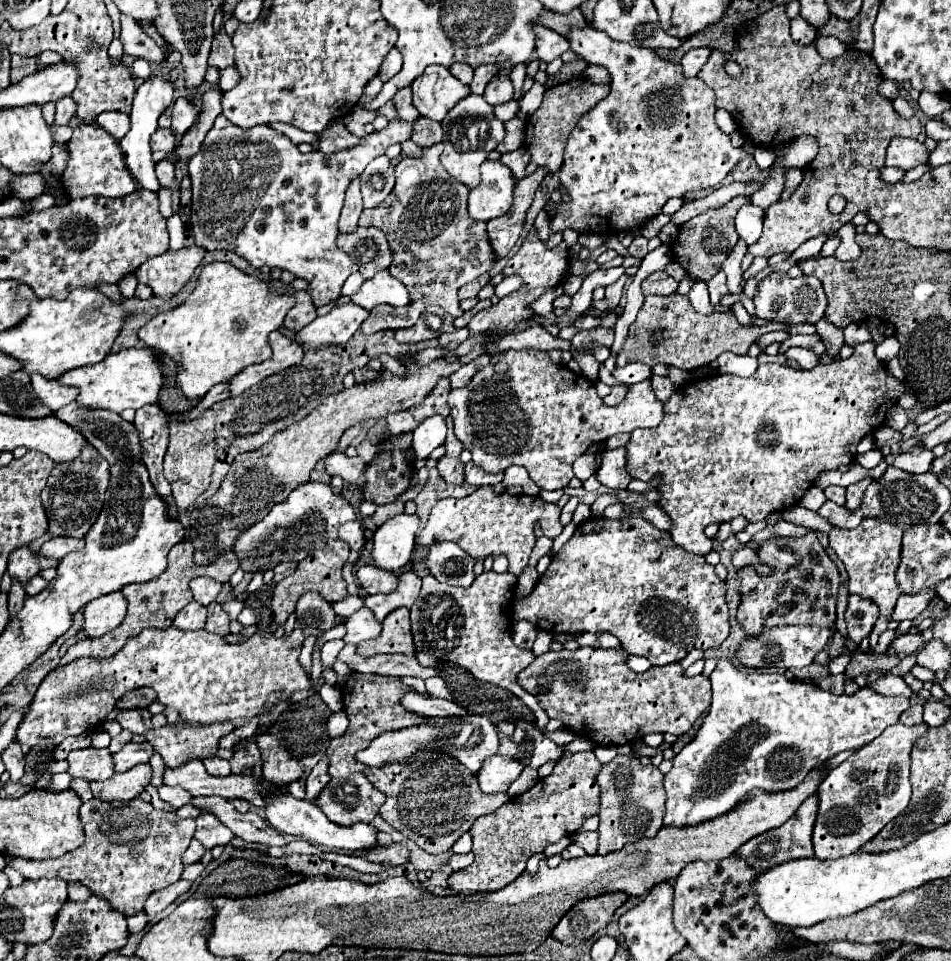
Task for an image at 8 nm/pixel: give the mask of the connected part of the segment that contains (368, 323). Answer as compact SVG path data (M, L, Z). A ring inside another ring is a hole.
M436 143L428 147L420 159L404 157L398 161L394 191L384 203L364 209L360 215L360 227L378 227L386 233L394 257L388 271L402 281L410 293L410 303L406 307L374 307L360 327L366 335L382 329L408 329L428 305L440 305L450 315L460 317L462 309L456 291L464 283L490 271L496 263L486 237L486 223L470 219L466 211L468 187L444 171L438 159L442 149L442 143Z

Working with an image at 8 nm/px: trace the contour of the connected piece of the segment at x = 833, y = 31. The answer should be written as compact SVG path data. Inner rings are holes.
M830 17L822 27L818 27L818 35L834 35L838 39L842 39L848 47L852 47L852 35L850 35L850 23L848 21L842 21L842 19L836 19L836 17Z

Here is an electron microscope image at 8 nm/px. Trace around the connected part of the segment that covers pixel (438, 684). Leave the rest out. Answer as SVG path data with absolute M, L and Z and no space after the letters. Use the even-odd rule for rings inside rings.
M432 677L432 679L426 679L426 691L430 693L430 695L434 695L434 697L442 697L442 699L452 699L452 695L450 695L450 691L448 691L448 687L446 687L446 683L438 677Z

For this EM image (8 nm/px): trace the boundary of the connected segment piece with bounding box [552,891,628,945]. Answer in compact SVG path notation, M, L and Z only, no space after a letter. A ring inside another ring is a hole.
M606 893L590 899L580 899L554 927L552 935L564 945L580 945L588 941L598 929L606 927L612 913L628 899L626 893Z

